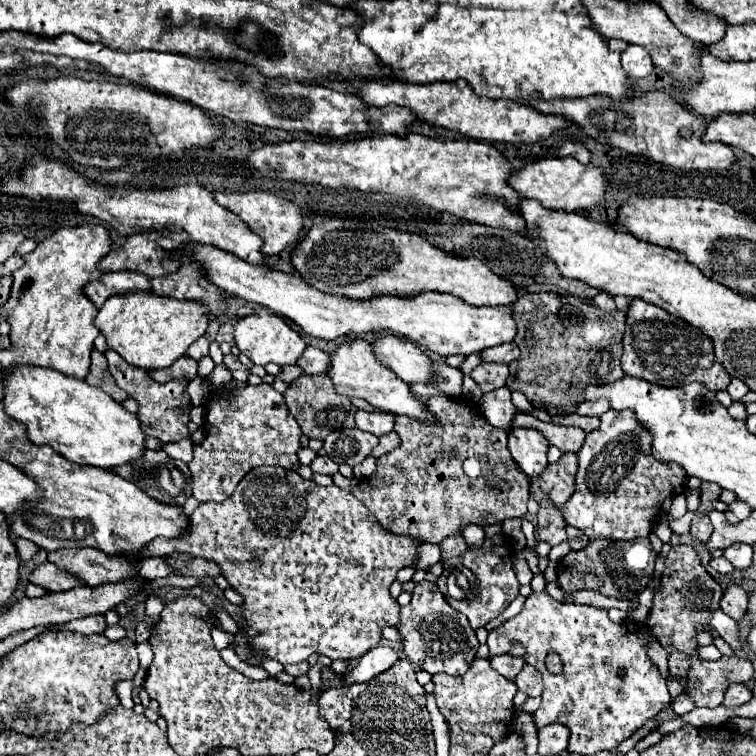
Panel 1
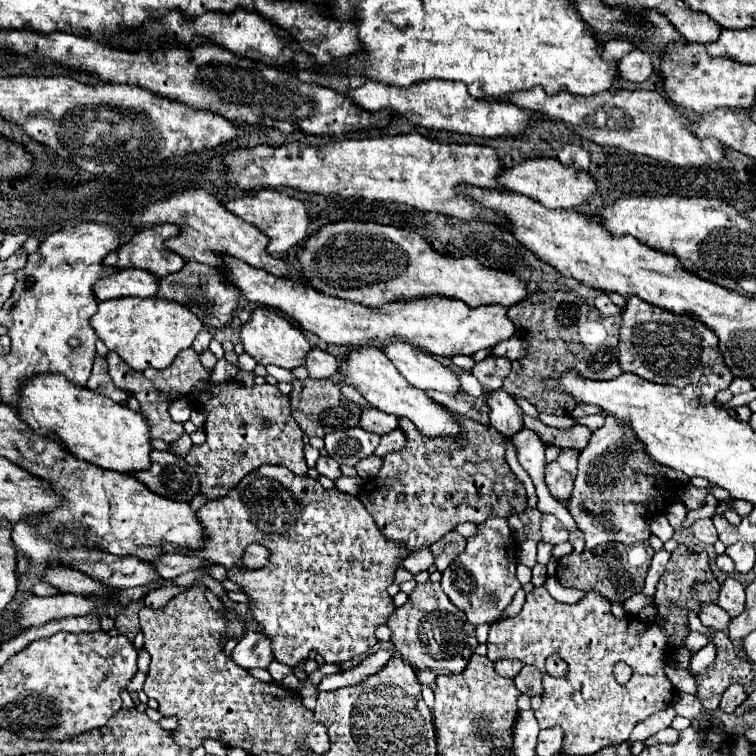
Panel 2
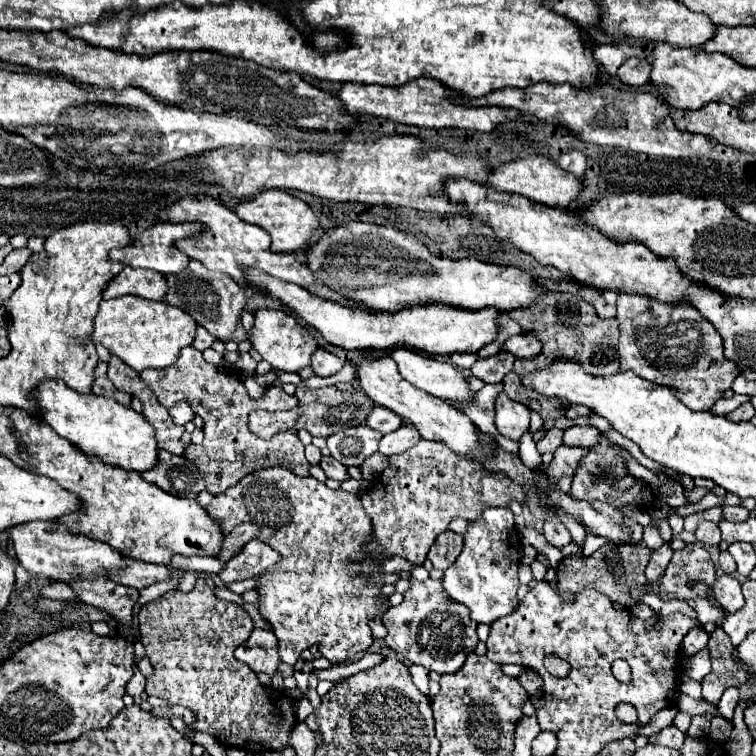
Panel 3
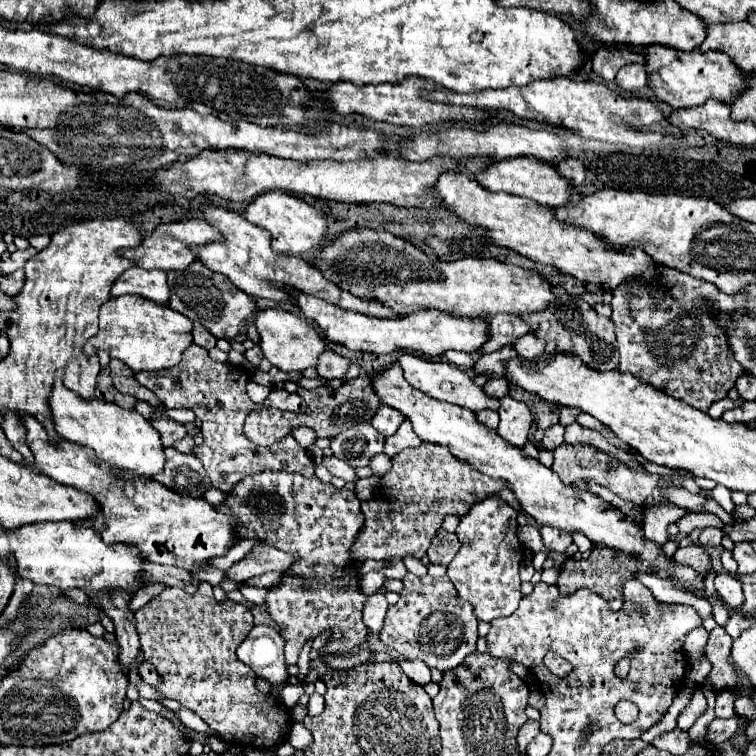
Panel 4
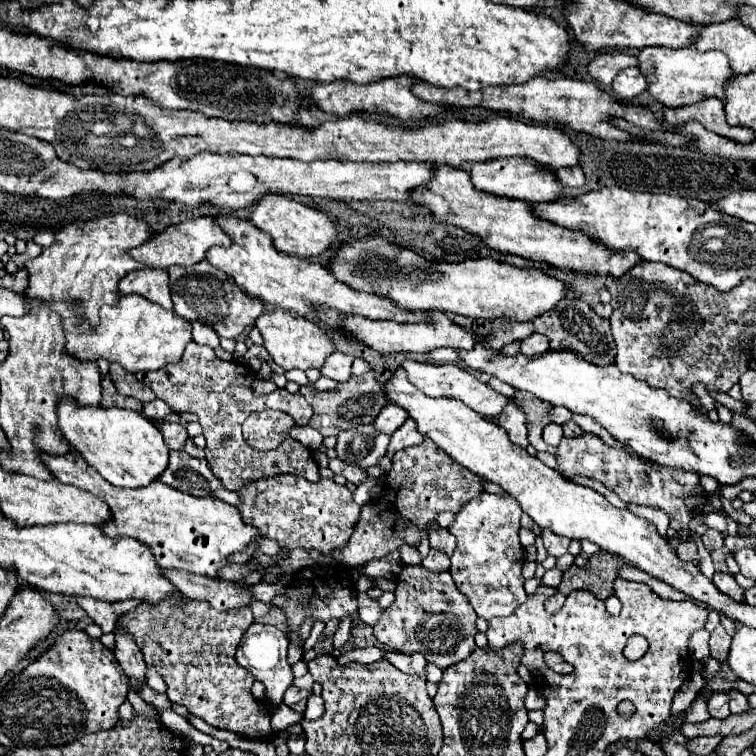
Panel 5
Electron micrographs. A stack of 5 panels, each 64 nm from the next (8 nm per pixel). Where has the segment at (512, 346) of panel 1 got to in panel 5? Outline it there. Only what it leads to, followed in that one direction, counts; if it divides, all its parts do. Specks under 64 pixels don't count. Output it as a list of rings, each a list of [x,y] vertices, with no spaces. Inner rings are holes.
[[[532,334],[528,338],[522,340],[522,354],[526,356],[536,356],[536,354],[544,354],[550,350],[550,340],[542,334]]]

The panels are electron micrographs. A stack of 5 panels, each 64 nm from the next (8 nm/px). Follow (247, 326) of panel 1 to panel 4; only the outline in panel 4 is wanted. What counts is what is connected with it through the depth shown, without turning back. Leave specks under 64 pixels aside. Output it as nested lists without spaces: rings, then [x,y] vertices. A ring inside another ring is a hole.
[[[282,308],[260,310],[254,318],[254,324],[260,334],[260,348],[264,356],[278,370],[292,372],[292,370],[306,370],[310,366],[316,366],[320,354],[326,350],[326,340],[318,334],[318,330],[310,322],[306,322],[304,318],[288,310],[282,310]]]

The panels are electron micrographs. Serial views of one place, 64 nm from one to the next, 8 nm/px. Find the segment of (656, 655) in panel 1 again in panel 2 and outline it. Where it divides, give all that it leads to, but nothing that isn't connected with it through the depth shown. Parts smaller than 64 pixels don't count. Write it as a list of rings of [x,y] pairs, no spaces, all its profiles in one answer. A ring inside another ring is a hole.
[[[666,668],[666,676],[674,684],[674,688],[682,694],[696,694],[696,680],[694,676],[684,668]]]

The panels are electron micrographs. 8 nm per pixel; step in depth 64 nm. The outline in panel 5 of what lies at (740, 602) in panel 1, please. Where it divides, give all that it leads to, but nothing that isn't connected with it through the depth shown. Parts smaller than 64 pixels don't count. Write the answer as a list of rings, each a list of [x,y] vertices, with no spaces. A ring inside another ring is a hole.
[[[716,572],[714,578],[712,578],[712,582],[716,584],[716,588],[720,592],[724,592],[726,596],[730,596],[732,600],[736,600],[736,602],[744,600],[744,590],[738,586],[738,582],[734,580],[732,574],[728,574],[728,572]]]

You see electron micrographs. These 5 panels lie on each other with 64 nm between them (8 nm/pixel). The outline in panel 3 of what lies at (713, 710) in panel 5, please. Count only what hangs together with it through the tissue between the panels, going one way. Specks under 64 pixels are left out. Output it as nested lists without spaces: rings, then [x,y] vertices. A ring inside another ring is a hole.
[[[728,688],[724,694],[722,694],[722,698],[720,698],[720,702],[718,702],[718,714],[722,716],[722,718],[726,718],[726,720],[732,720],[732,714],[734,714],[734,708],[736,708],[736,704],[740,702],[740,696],[738,696],[738,688]]]

